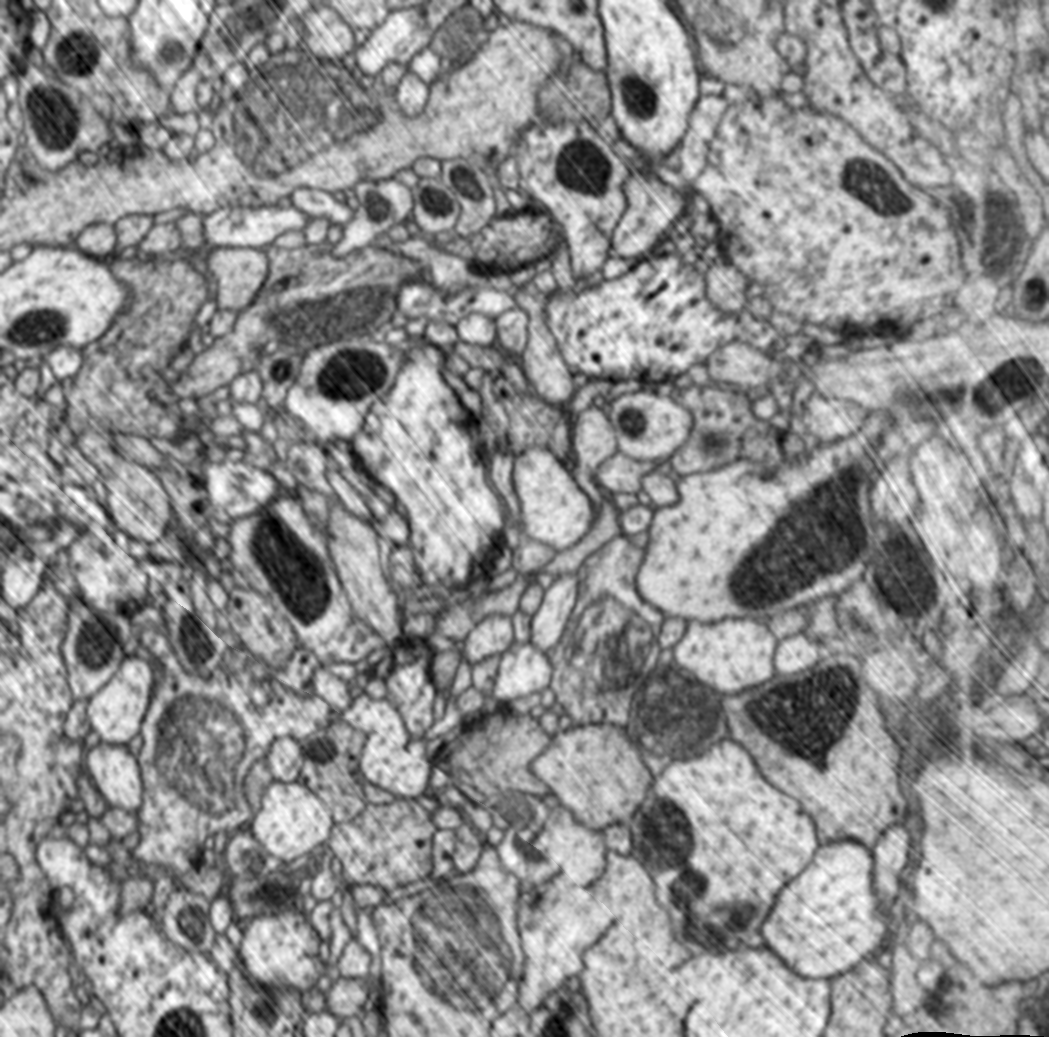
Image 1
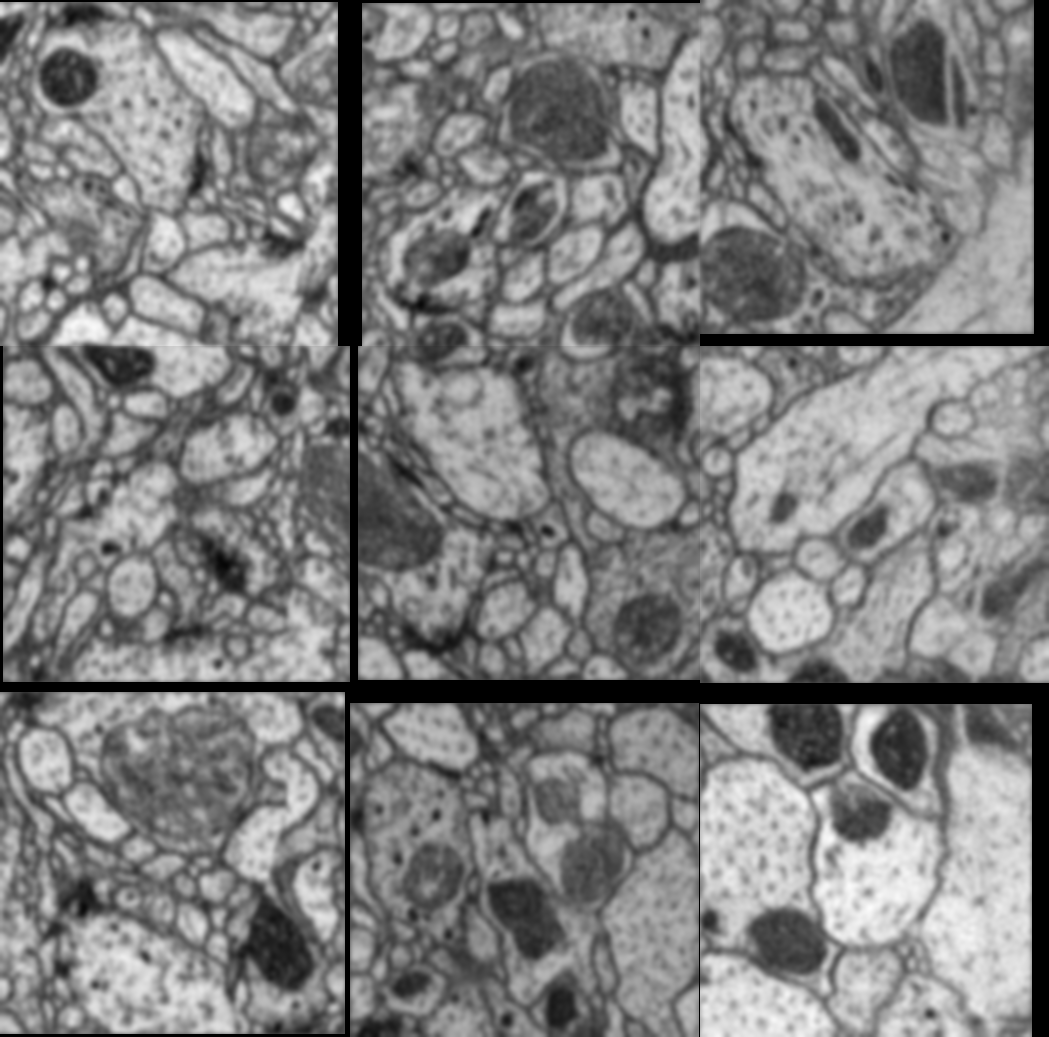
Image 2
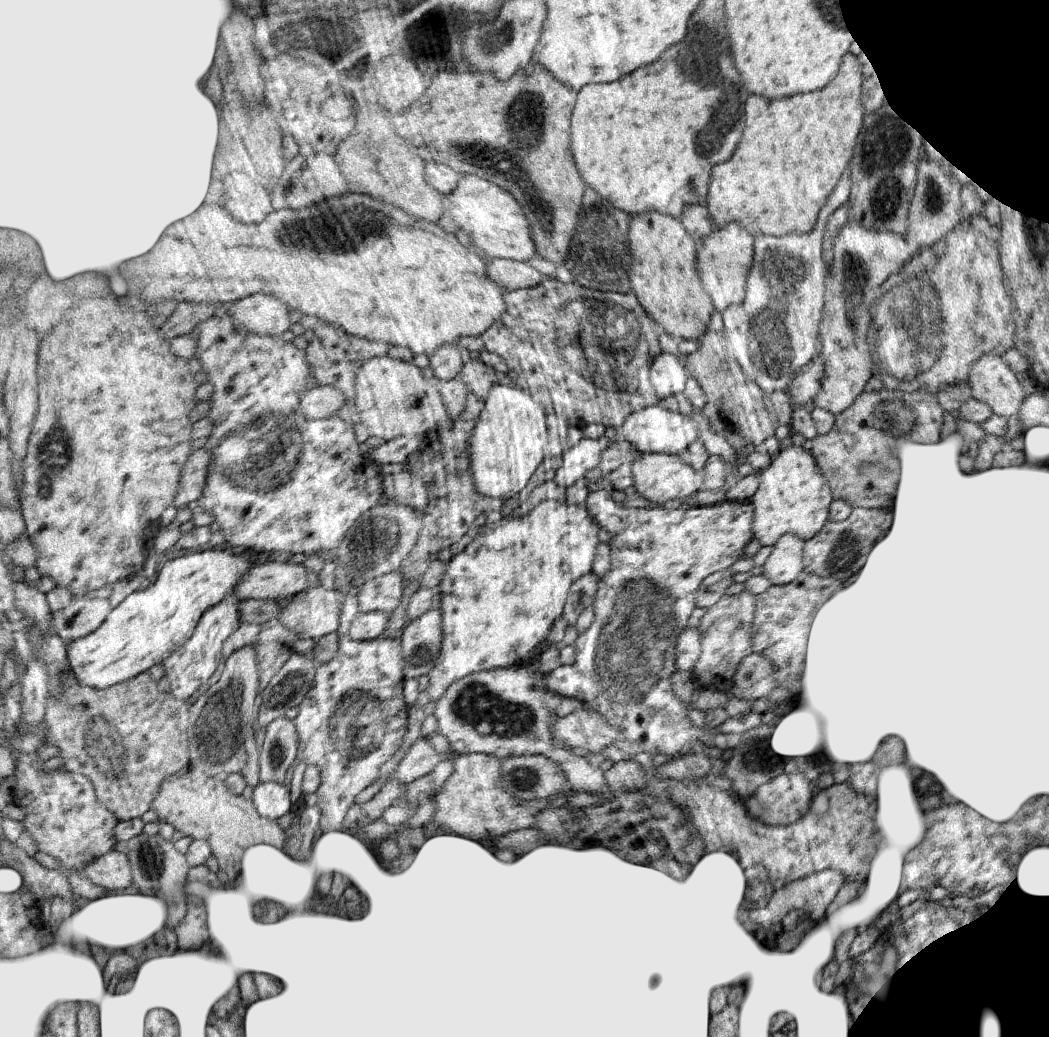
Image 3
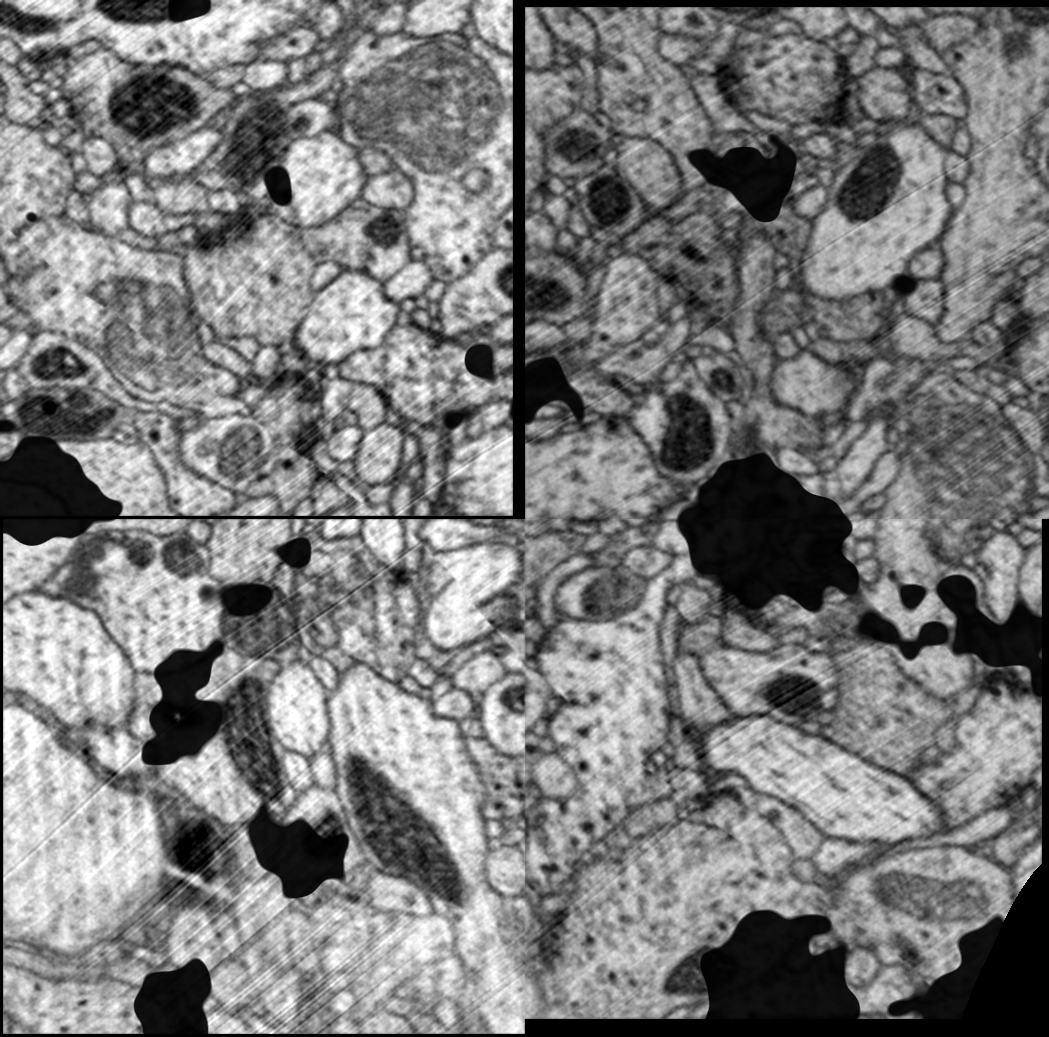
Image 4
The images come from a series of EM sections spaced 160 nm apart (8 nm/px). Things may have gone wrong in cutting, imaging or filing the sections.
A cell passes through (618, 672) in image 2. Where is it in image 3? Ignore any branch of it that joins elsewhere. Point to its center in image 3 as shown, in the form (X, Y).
(668, 374)

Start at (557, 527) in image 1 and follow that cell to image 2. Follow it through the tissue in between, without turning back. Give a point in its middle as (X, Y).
(627, 484)

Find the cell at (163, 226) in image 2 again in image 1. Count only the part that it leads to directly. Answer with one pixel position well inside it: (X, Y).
(131, 230)

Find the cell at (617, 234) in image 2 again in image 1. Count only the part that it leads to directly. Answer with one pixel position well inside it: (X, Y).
(651, 206)

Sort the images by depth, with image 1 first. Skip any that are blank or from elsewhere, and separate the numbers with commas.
1, 4, 3, 2

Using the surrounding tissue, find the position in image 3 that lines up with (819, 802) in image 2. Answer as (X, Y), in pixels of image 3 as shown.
(572, 92)

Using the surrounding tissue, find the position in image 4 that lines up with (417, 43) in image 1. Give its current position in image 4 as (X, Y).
(992, 606)

